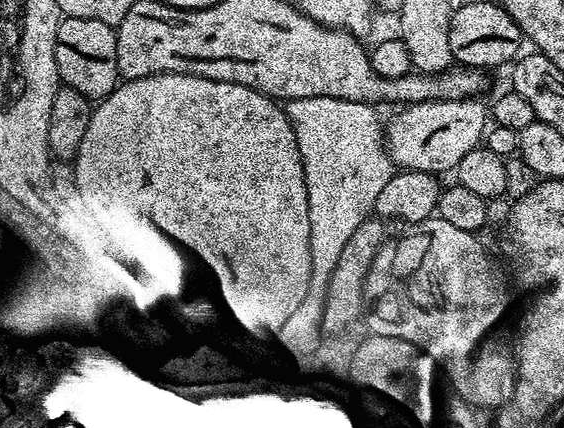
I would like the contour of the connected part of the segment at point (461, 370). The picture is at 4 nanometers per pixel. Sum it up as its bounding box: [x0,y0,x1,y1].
[363,217,515,408]

